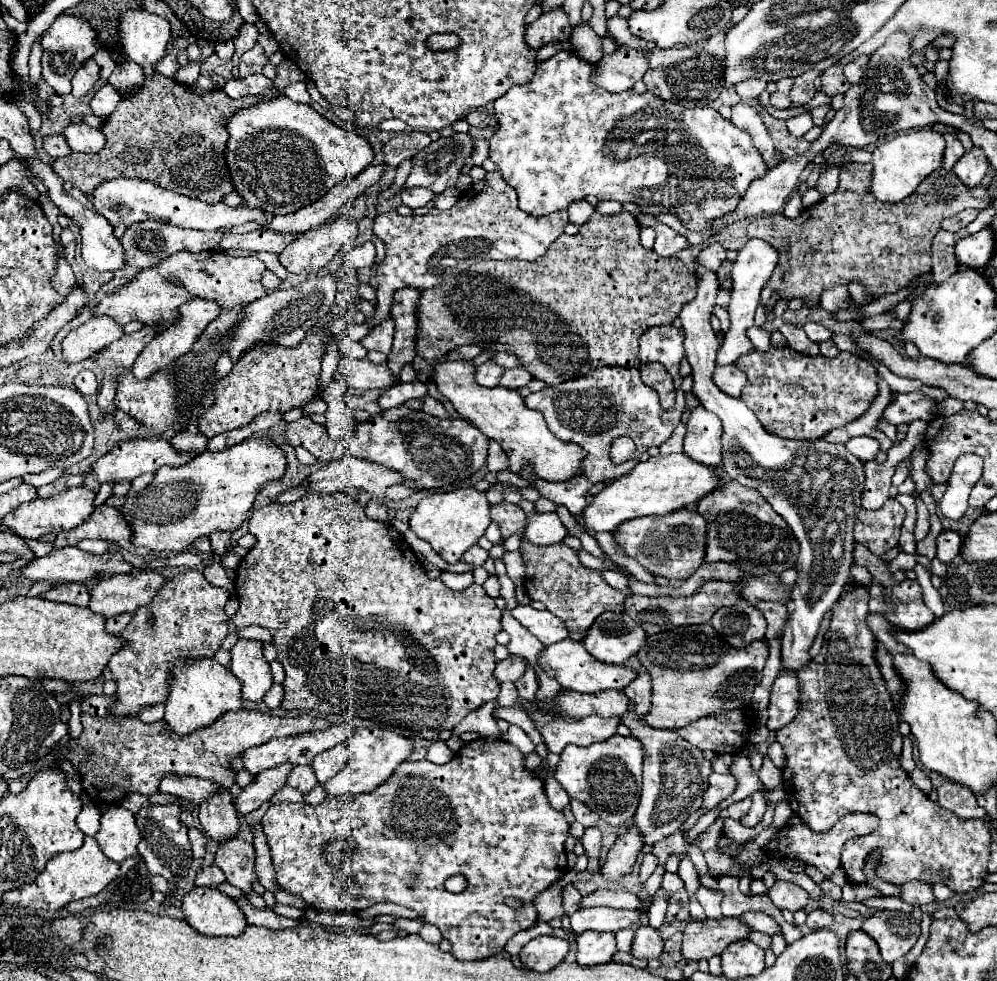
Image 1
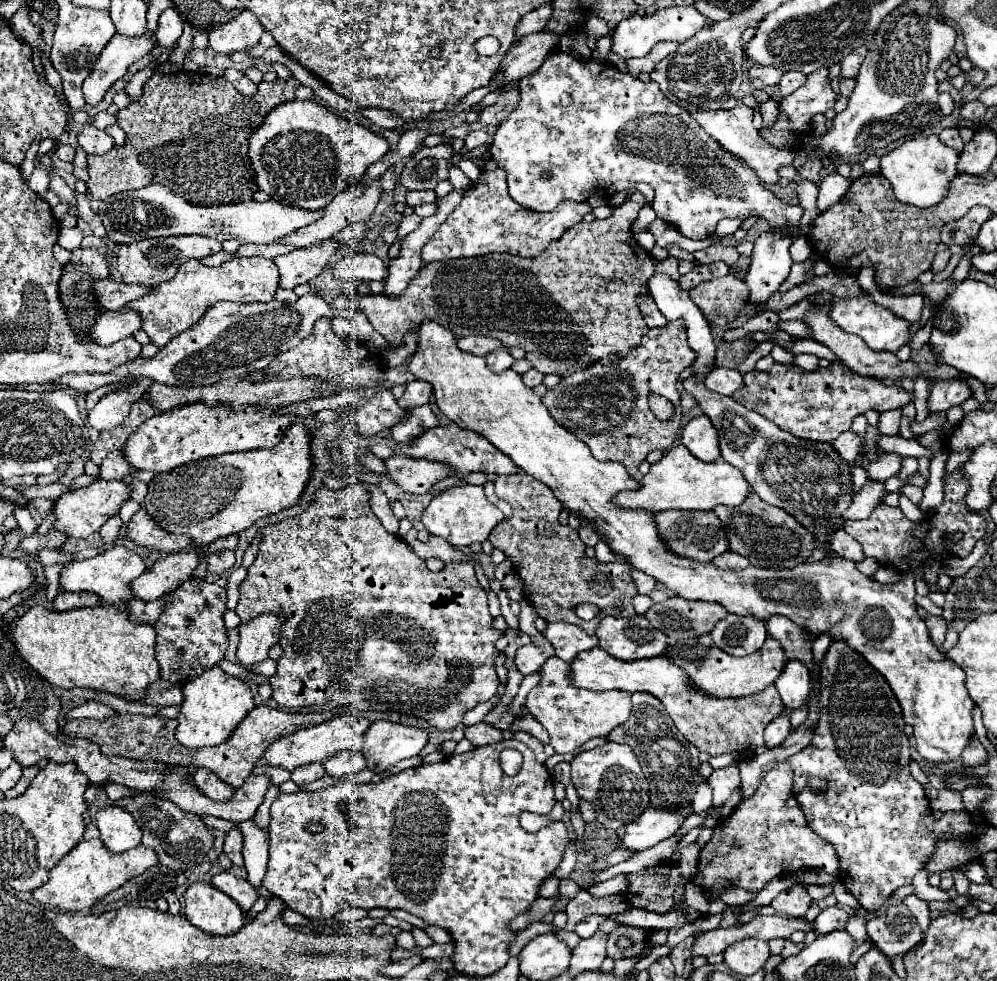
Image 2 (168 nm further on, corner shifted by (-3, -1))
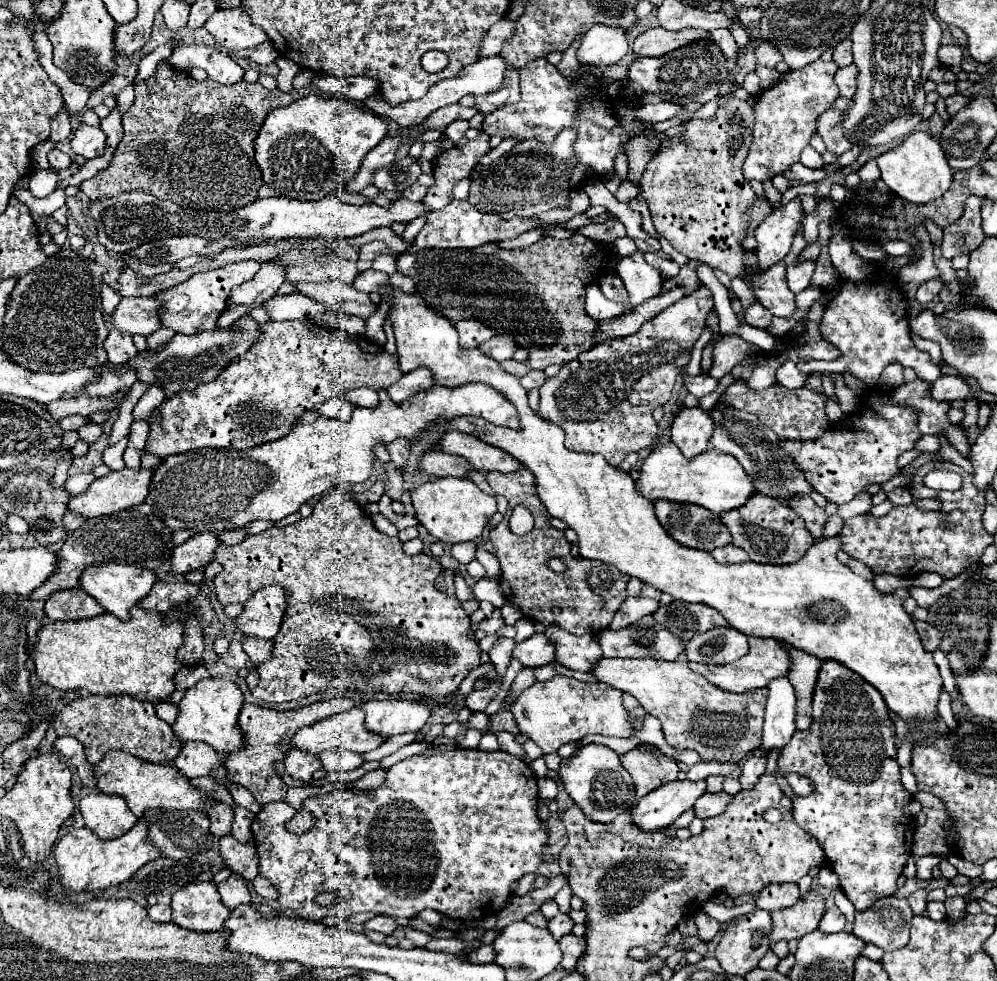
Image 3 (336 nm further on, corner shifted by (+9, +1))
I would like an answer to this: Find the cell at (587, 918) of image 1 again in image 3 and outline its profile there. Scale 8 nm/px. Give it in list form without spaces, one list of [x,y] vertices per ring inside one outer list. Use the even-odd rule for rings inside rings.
[[[558,913],[556,917],[552,917],[552,919],[548,921],[548,931],[552,933],[554,939],[560,939],[562,935],[570,933],[572,925],[574,925],[574,923],[572,923],[572,919],[570,919],[566,913]]]

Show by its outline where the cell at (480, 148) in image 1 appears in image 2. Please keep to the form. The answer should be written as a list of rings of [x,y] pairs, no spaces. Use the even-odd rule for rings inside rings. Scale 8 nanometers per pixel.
[[[478,129],[478,131],[470,131],[468,135],[466,135],[466,147],[468,149],[474,149],[474,147],[480,147],[480,145],[484,145],[488,141],[488,135],[486,135],[486,131],[482,131],[482,129]]]

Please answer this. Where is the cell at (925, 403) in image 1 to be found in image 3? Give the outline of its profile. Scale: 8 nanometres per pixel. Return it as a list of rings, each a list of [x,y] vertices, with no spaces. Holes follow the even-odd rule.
[[[940,375],[940,379],[932,385],[932,397],[938,401],[954,401],[954,399],[968,399],[972,397],[972,391],[964,377],[952,377],[952,375]]]

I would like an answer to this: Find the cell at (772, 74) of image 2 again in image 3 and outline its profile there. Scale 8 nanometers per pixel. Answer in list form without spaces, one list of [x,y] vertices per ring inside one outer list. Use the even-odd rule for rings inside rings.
[[[762,41],[760,47],[756,49],[756,59],[758,59],[758,63],[762,63],[766,67],[776,67],[782,61],[782,55],[770,41]]]

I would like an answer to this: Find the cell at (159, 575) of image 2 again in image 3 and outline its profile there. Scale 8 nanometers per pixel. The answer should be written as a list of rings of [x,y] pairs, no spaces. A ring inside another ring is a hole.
[[[198,533],[184,545],[178,545],[172,555],[172,571],[188,573],[208,565],[214,559],[216,547],[220,545],[218,533]]]

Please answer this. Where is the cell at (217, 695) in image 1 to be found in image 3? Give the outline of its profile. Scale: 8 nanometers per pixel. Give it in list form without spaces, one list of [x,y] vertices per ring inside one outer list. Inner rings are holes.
[[[216,677],[202,679],[192,689],[188,689],[184,699],[178,703],[180,715],[172,725],[172,731],[180,741],[206,741],[220,755],[240,751],[244,747],[244,735],[238,727],[238,715],[242,705],[244,697],[236,683]]]

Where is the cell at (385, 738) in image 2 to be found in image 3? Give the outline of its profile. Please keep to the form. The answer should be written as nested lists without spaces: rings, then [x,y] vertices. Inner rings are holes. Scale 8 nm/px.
[[[386,699],[362,703],[366,711],[366,725],[372,733],[382,737],[402,735],[406,731],[420,731],[430,717],[430,707],[424,701]]]

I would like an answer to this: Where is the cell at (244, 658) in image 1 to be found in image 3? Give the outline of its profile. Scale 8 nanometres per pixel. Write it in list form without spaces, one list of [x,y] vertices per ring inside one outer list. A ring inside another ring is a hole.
[[[280,585],[262,587],[244,605],[242,615],[234,621],[244,635],[258,639],[274,639],[280,631],[282,617],[286,613],[286,589]]]

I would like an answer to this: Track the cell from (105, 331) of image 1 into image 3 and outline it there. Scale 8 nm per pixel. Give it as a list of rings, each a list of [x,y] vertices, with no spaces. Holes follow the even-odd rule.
[[[122,297],[118,309],[112,313],[112,327],[116,327],[118,331],[126,331],[126,333],[138,333],[138,335],[150,335],[154,331],[158,331],[160,325],[160,303],[156,301],[156,297]]]

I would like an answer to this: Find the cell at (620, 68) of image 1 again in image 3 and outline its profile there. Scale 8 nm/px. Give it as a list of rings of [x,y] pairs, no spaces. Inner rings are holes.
[[[654,27],[640,33],[634,39],[632,49],[636,57],[662,57],[670,51],[676,51],[700,39],[712,39],[712,37],[708,31],[702,31],[702,29],[682,29],[678,33],[672,33],[664,27]]]

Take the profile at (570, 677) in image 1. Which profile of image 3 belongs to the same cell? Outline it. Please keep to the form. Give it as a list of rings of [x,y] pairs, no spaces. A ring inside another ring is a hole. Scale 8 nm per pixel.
[[[602,659],[592,673],[600,681],[634,695],[646,713],[660,719],[664,737],[672,747],[692,749],[702,761],[740,763],[760,745],[766,687],[746,693],[722,691],[694,673],[684,659],[672,663],[660,659]]]

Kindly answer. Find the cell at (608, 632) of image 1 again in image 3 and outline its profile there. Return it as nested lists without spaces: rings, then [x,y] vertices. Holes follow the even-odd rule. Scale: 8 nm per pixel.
[[[650,615],[620,631],[604,629],[598,633],[598,637],[606,659],[652,657],[676,661],[684,653],[682,639],[658,625]]]

